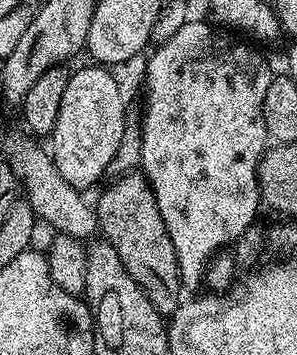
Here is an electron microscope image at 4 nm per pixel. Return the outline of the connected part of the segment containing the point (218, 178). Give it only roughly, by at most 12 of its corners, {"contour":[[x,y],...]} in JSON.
{"contour":[[189,20],[146,62],[142,165],[182,285],[256,222],[260,51]]}

